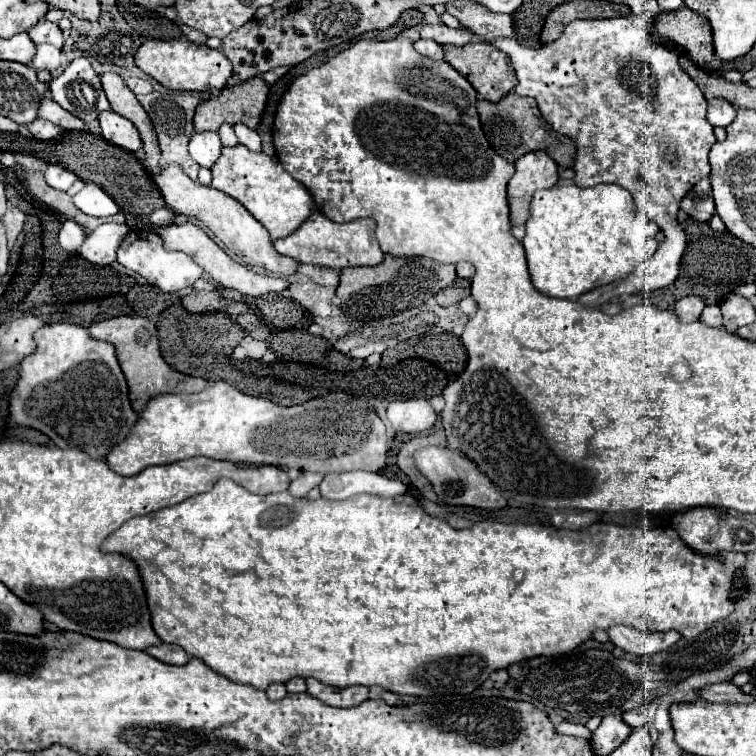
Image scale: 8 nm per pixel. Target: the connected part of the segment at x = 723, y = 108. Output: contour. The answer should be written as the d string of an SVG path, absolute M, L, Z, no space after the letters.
M724 98L708 100L708 122L712 126L728 126L736 118L736 108L730 106Z

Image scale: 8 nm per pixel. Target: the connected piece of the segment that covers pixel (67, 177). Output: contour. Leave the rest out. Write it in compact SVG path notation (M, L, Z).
M50 164L48 170L46 170L46 182L50 182L52 188L58 188L58 190L68 190L74 182L76 182L76 174L62 168L62 166L56 166L56 164Z

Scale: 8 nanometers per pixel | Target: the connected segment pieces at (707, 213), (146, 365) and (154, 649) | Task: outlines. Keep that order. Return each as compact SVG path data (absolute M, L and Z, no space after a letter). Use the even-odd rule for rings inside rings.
M702 178L682 200L680 208L700 220L700 222L708 222L712 216L714 216L714 200L712 200L712 186L710 186L710 180L708 178Z
M118 316L118 318L94 322L88 328L88 332L90 332L92 338L106 340L106 342L112 342L116 346L116 354L118 354L122 372L126 374L126 380L128 380L128 386L130 386L132 408L136 412L144 410L144 406L148 404L148 400L152 396L166 394L166 392L202 392L208 386L208 382L204 378L186 376L186 374L174 370L170 364L166 364L166 360L160 354L156 326L148 318L142 318L142 316Z
M158 644L158 646L150 646L146 648L146 652L154 658L158 658L160 662L166 662L166 664L176 664L176 666L182 666L188 662L188 654L176 646L176 644Z

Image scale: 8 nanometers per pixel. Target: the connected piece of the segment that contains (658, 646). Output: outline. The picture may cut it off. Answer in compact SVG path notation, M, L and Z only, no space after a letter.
M612 626L608 628L608 636L614 646L636 656L658 654L680 638L678 632L640 632L632 626Z

